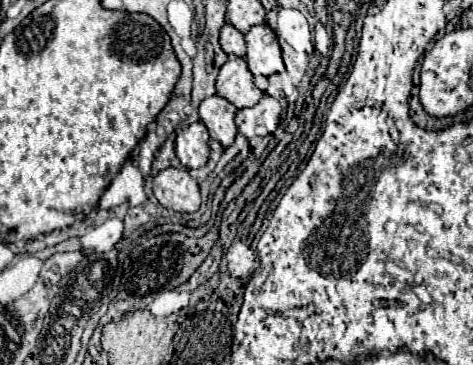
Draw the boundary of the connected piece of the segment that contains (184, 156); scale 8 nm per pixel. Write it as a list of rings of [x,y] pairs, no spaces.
[[[201,121],[185,127],[175,139],[175,151],[177,151],[177,157],[183,167],[187,167],[187,169],[203,167],[211,153],[207,127]]]

